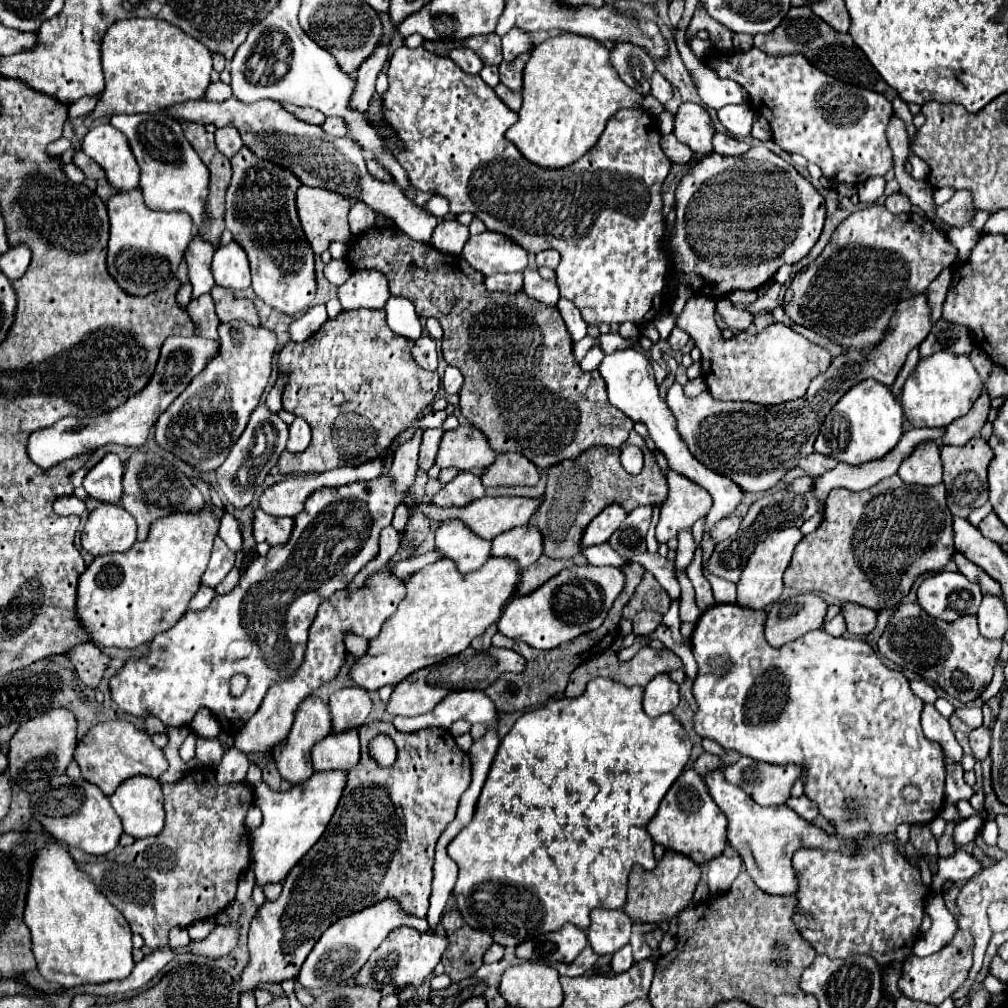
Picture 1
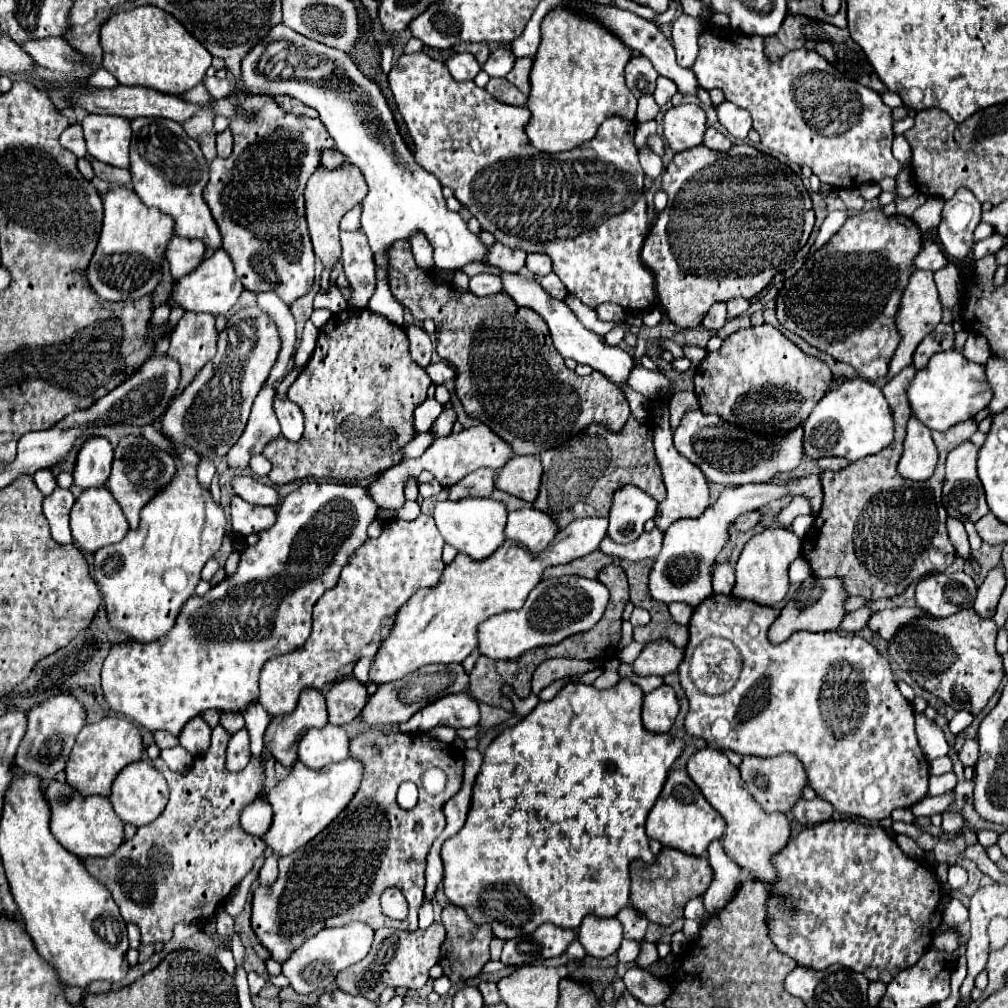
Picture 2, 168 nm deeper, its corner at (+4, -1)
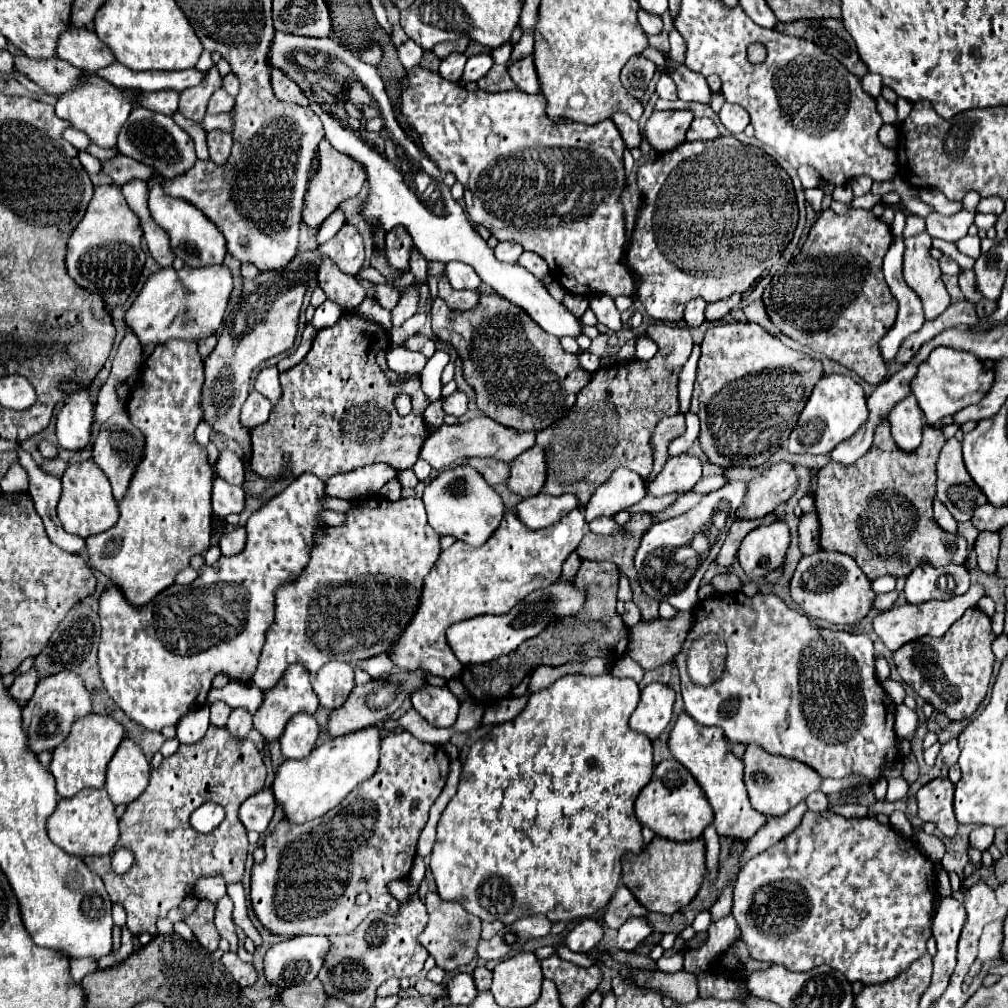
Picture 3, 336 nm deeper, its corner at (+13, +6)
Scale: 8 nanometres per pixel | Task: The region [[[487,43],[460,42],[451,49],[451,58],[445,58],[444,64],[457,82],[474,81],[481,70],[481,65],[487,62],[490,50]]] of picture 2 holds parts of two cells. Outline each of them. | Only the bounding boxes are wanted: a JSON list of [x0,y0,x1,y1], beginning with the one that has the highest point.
[[451,42,490,65],[444,52,481,82]]

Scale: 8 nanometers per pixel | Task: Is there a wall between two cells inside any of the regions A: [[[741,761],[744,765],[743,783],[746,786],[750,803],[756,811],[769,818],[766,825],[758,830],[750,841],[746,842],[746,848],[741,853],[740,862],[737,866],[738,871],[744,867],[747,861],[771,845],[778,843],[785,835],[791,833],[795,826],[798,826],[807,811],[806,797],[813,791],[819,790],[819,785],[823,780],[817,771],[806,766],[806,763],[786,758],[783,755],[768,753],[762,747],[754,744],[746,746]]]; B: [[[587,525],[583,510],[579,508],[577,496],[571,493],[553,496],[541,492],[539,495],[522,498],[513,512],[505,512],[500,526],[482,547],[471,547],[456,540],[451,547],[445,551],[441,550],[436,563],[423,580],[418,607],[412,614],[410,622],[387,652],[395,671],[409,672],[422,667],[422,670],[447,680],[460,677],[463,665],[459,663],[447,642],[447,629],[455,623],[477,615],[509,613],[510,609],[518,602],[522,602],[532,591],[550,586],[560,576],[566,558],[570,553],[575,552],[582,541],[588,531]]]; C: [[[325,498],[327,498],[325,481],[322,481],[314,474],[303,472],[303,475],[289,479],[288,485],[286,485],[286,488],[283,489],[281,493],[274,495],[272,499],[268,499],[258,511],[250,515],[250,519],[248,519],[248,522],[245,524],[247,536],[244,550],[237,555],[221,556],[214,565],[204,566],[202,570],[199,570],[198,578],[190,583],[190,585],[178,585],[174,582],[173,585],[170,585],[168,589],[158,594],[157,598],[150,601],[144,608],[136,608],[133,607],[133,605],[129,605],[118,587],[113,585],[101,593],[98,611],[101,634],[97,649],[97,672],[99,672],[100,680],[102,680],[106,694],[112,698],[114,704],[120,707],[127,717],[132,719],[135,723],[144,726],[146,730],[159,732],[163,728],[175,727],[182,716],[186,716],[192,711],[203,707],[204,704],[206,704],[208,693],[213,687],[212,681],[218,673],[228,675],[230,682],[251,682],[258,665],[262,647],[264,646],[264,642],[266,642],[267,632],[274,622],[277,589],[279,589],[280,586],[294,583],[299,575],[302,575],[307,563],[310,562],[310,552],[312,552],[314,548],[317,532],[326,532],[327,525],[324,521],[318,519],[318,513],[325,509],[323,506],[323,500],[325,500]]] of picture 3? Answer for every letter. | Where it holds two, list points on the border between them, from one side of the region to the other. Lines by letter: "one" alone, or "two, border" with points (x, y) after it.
A: two, border (804, 802), (798, 802), (784, 814), (769, 818)
B: two, border (578, 508), (574, 507), (557, 521), (536, 530), (526, 526), (517, 518), (513, 511)
C: one

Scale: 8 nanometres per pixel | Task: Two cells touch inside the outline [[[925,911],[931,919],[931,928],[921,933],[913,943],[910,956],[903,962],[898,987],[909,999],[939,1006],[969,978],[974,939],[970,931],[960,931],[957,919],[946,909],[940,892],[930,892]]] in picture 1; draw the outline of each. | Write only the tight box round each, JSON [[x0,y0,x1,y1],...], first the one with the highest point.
[[910,891,960,956],[898,931,974,1006]]

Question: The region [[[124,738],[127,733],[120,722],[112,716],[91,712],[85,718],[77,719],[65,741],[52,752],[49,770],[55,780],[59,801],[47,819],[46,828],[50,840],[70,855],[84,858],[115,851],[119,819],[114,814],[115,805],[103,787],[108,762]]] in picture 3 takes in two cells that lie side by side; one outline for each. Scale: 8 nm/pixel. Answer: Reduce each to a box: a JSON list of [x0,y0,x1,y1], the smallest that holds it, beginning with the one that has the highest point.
[[49,712,127,798],[47,788,119,857]]

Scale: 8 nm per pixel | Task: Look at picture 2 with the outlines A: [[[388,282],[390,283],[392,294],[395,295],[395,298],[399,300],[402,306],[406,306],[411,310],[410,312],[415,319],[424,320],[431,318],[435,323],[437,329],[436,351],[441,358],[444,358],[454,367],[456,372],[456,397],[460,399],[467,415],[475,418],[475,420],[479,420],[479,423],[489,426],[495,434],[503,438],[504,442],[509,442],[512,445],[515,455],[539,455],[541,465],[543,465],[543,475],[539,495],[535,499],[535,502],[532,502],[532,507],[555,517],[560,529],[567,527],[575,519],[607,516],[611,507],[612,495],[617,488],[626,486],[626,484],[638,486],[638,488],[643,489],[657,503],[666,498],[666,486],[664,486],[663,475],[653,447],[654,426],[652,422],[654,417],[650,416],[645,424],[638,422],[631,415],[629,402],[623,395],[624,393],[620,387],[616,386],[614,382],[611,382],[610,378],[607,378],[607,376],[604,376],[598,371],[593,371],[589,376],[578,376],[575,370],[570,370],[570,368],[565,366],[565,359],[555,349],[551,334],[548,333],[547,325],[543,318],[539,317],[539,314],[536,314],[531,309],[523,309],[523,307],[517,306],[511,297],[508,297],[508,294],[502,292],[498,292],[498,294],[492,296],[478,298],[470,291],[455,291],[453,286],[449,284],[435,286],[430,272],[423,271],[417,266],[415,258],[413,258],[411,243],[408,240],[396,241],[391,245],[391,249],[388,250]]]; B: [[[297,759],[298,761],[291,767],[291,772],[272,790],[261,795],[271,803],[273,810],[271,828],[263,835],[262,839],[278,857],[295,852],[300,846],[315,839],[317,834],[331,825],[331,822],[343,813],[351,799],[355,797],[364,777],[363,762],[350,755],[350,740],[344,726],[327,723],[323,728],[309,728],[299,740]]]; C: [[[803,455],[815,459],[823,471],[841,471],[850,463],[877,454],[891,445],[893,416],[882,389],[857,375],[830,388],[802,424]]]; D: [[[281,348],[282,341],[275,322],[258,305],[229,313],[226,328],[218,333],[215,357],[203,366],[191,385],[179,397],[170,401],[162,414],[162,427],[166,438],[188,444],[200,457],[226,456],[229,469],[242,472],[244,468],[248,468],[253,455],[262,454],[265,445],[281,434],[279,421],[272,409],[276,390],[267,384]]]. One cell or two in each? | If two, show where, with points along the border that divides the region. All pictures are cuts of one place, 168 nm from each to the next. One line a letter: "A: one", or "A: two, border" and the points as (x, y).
A: two, border (630, 414), (618, 430), (592, 422), (560, 445), (545, 449), (540, 455)
B: two, border (350, 755), (318, 769), (312, 769), (298, 761)
C: two, border (815, 460), (818, 457), (824, 456), (842, 456), (850, 462)
D: two, border (266, 384), (254, 397), (246, 426), (226, 455)

